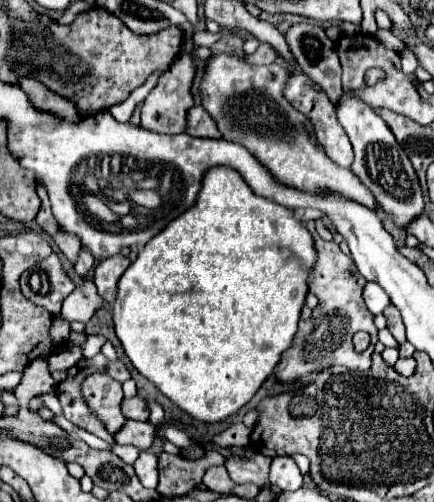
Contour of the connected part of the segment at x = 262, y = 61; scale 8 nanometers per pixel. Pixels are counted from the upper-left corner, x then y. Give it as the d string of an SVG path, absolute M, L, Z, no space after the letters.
M261 43L259 49L253 55L249 55L247 59L249 59L249 63L255 63L255 65L271 65L277 59L277 53L267 43Z

